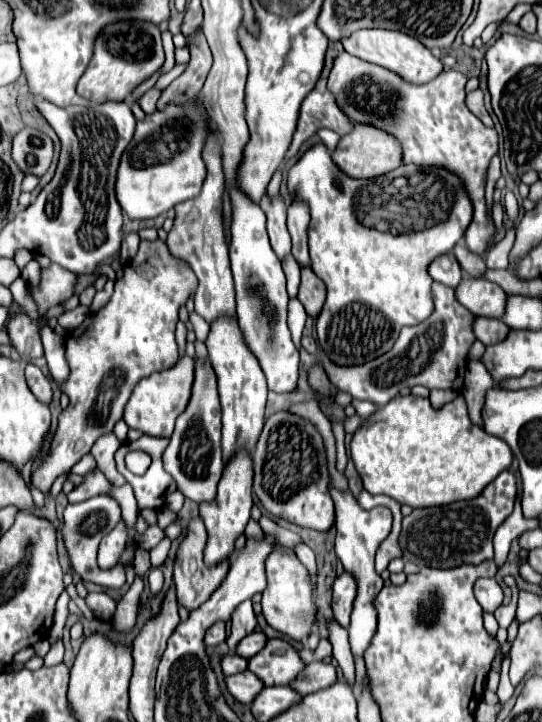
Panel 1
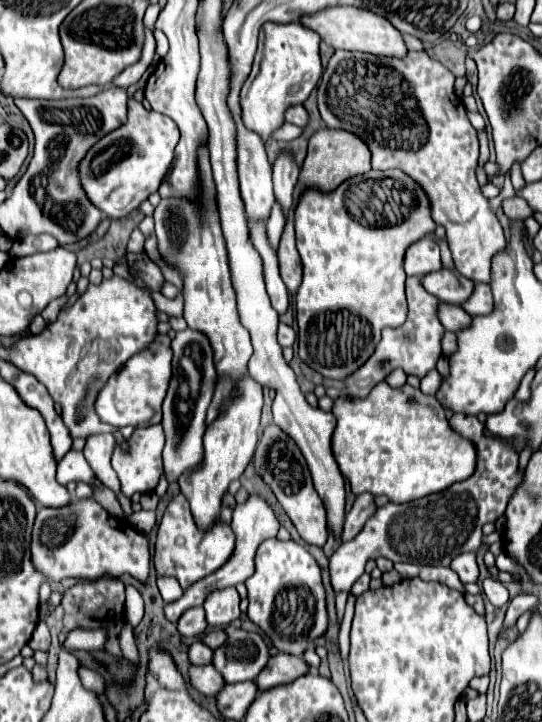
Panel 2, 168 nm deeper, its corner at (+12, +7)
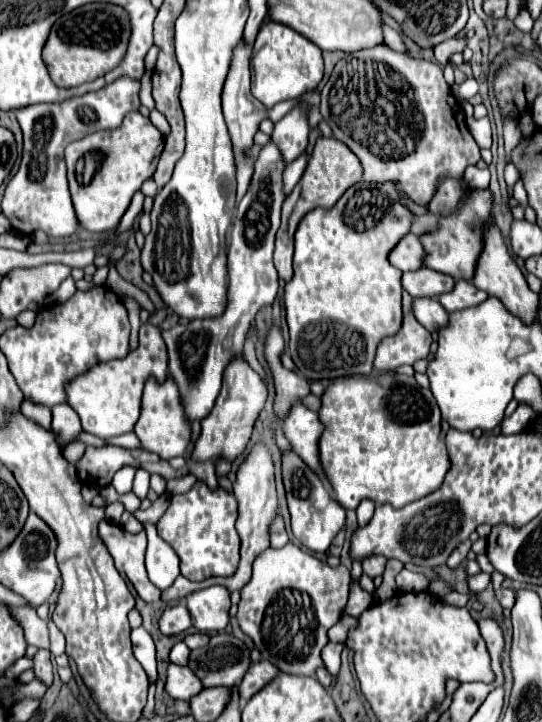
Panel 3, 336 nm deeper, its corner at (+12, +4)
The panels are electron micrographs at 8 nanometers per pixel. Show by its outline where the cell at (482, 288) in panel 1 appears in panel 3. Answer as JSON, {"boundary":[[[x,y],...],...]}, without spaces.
{"boundary":[[[418,269],[402,275],[402,287],[412,297],[438,297],[446,291],[452,291],[454,279],[450,275],[442,275],[434,269]]]}

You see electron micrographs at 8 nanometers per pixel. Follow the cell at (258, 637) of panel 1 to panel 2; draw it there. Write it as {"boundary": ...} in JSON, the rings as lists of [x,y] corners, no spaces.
{"boundary":[[[216,628],[216,630],[210,630],[208,634],[204,634],[202,642],[210,648],[220,648],[220,644],[224,644],[224,640],[228,640],[228,634],[222,630],[222,628]]]}

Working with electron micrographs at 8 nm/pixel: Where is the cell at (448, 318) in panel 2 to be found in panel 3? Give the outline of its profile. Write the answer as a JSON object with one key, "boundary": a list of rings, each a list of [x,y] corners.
{"boundary":[[[414,299],[412,301],[412,311],[418,323],[422,323],[430,333],[438,331],[448,323],[448,313],[436,299]]]}

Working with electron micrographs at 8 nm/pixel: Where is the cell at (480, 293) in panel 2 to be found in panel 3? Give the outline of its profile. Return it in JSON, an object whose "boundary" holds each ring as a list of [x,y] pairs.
{"boundary":[[[456,281],[454,289],[450,293],[444,293],[438,297],[440,305],[452,313],[452,311],[460,311],[466,307],[476,307],[480,305],[488,295],[480,289],[476,289],[474,285],[470,285],[468,281]]]}

